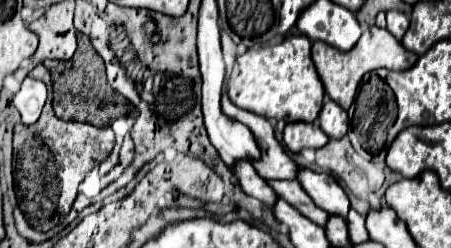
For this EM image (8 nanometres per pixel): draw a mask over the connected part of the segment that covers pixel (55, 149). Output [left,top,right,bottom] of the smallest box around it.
[30,96,115,218]

